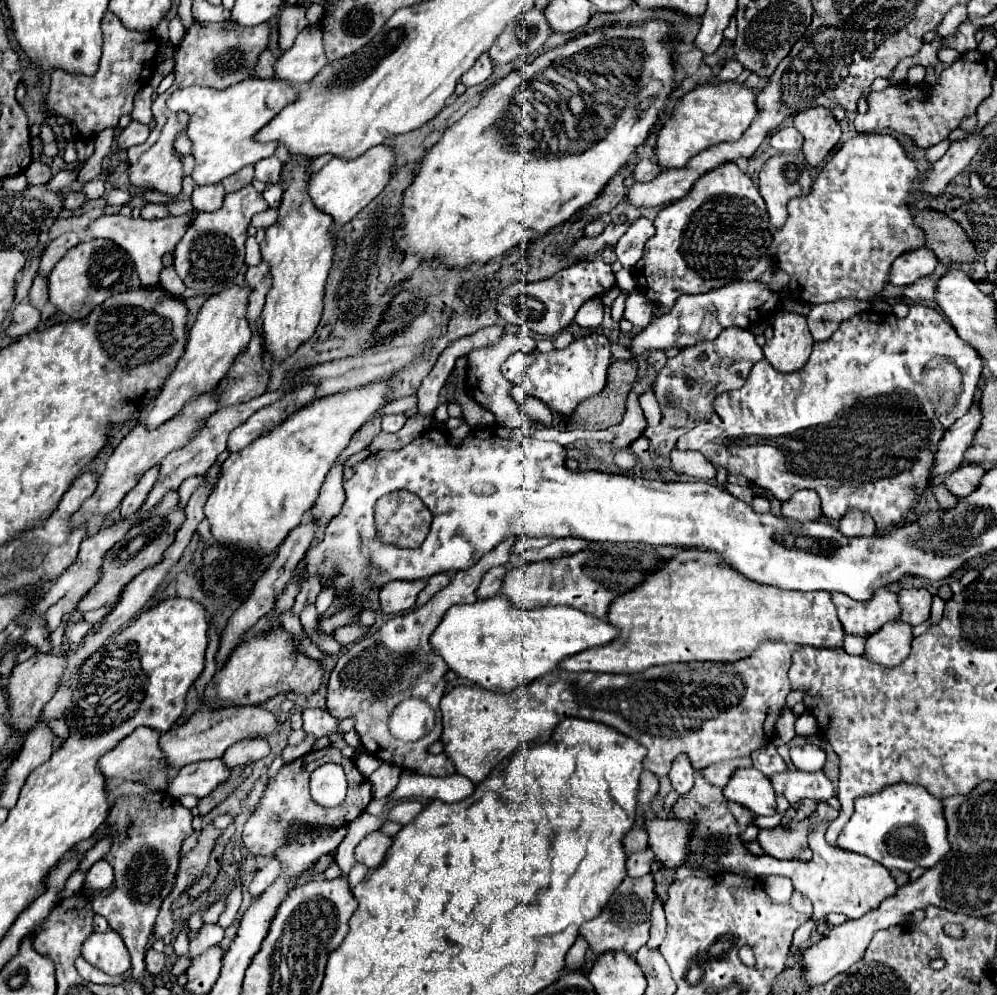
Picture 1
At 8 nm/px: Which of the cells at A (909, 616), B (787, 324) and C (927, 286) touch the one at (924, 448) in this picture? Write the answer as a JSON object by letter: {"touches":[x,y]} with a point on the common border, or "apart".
{"A":"apart","B":{"touches":[790,372]},"C":{"touches":[919,302]}}

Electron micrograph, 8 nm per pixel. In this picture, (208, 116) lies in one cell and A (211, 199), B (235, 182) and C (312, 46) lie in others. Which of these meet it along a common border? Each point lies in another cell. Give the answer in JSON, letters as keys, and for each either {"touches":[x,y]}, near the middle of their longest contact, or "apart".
{"A":{"touches":[208,183]},"B":{"touches":[236,171]},"C":{"touches":[285,81]}}

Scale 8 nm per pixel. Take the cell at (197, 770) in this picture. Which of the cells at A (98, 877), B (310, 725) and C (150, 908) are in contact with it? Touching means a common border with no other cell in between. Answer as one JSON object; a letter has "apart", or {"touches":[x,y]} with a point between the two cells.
{"A":"apart","B":"apart","C":{"touches":[169,796]}}

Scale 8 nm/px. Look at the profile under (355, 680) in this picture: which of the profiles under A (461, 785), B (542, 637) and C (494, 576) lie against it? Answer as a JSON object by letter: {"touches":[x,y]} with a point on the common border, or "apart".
{"A":{"touches":[427,774]},"B":{"touches":[435,628]},"C":{"touches":[483,576]}}

